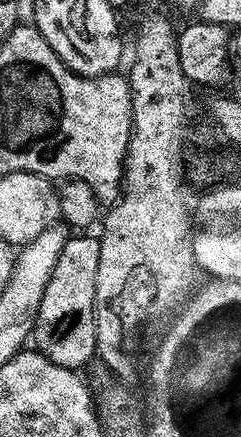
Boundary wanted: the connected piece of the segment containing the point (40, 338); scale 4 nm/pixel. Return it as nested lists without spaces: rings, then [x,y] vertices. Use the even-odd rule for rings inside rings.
[[[74,234],[66,241],[64,250],[60,250],[60,258],[52,270],[52,278],[48,278],[48,286],[44,290],[44,298],[40,298],[40,310],[34,323],[32,340],[37,351],[43,352],[48,359],[56,362],[56,366],[82,370],[82,367],[96,356],[96,322],[94,321],[94,303],[96,302],[96,270],[100,266],[100,246],[95,237],[88,234]]]

